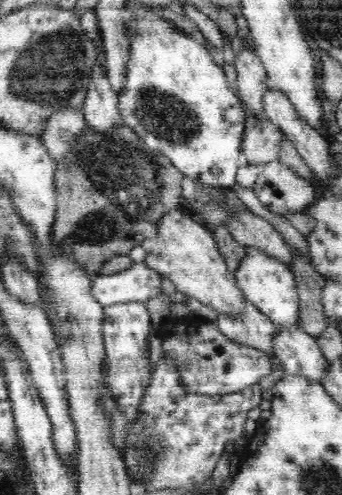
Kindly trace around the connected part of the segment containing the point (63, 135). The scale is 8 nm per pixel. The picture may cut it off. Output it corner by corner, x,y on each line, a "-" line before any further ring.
72,108
56,111
47,118
41,141
54,161
62,162
60,158
71,154
73,144
86,124
83,111

